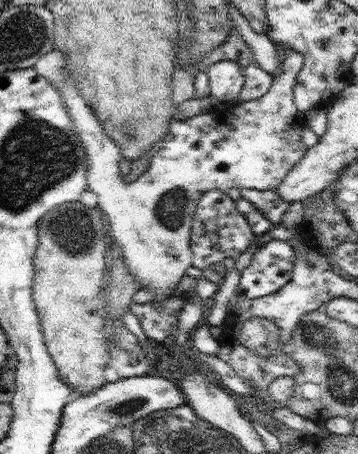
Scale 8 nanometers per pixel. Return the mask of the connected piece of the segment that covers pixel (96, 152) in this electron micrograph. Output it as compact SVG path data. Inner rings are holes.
M59 50L48 52L40 57L33 66L39 75L42 75L62 96L64 105L68 107L74 132L80 136L84 144L84 151L88 158L86 182L88 189L98 196L99 210L109 218L111 225L110 241L118 244L123 251L123 258L130 273L139 281L142 288L148 287L154 297L152 302L161 305L167 297L174 293L172 289L180 283L186 275L186 269L192 265L192 250L189 244L191 236L192 218L194 210L202 195L208 191L218 189L222 193L228 193L232 188L254 190L276 190L291 169L304 157L308 147L302 142L300 132L304 120L298 117L296 104L293 100L293 90L296 85L296 77L303 67L303 57L296 51L291 51L284 58L282 74L273 77L270 90L260 98L243 101L242 103L226 103L216 111L209 111L204 115L196 115L184 121L173 120L170 130L161 141L158 151L148 163L147 170L135 180L134 183L124 183L118 164L122 158L121 149L116 142L107 136L102 129L96 115L92 115L92 107L80 97L76 83L72 81L70 73L64 65L64 55Z

